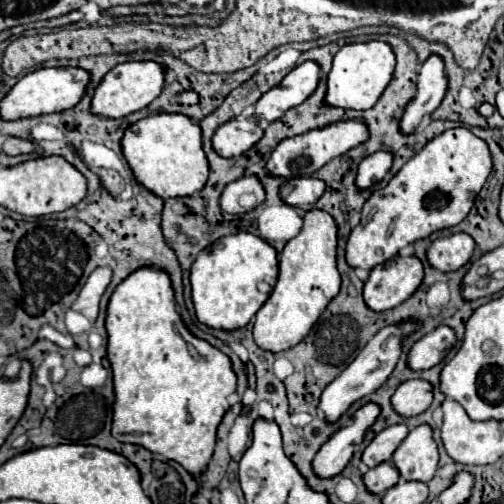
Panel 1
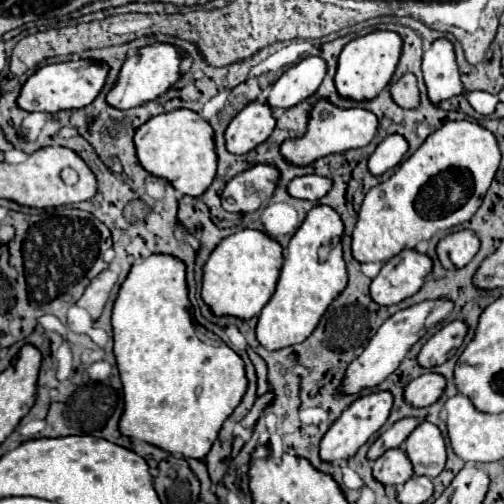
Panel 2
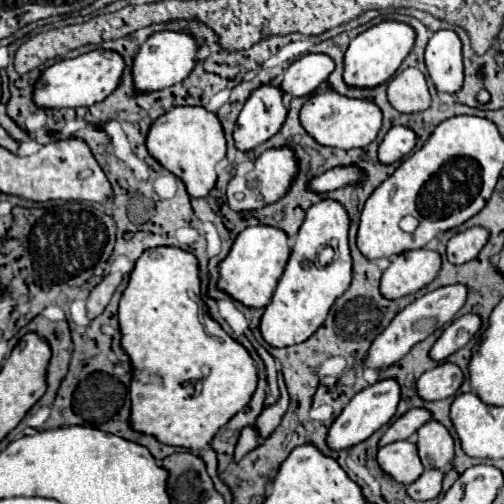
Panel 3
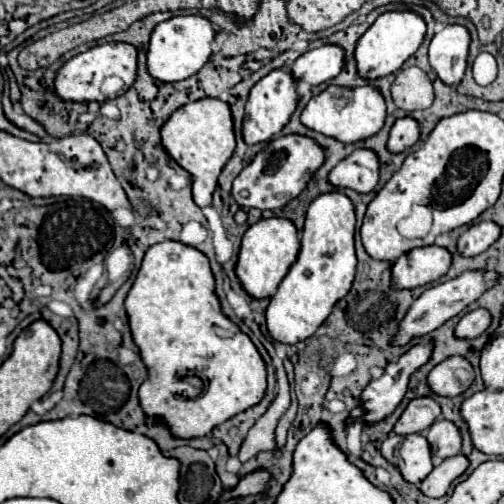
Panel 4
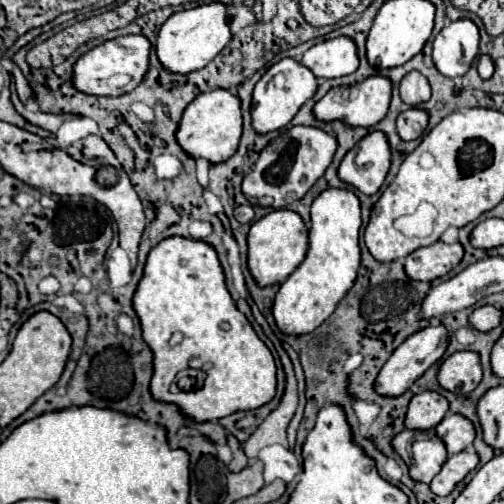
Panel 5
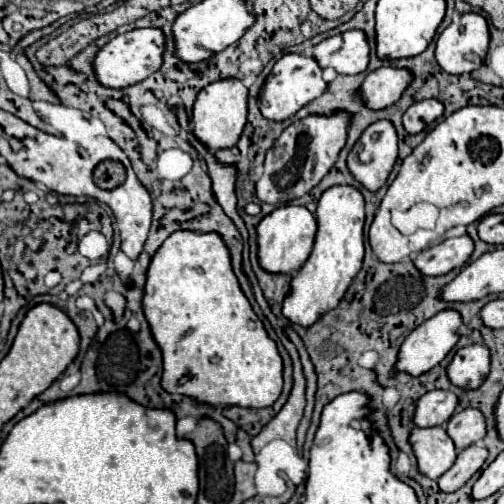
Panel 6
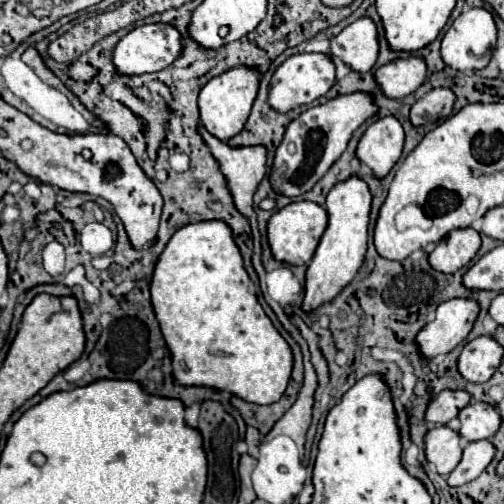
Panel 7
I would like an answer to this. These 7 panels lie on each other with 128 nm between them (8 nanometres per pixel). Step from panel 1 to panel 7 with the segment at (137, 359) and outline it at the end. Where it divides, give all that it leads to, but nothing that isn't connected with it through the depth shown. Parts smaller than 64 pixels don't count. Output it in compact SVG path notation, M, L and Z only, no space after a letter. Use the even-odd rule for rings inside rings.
M204 220L182 226L166 244L152 276L152 304L166 344L172 352L174 380L182 386L210 386L228 390L252 404L274 404L284 394L294 356L290 344L266 316L256 294L250 292L250 276L244 270L240 248L232 238L232 228L222 220Z

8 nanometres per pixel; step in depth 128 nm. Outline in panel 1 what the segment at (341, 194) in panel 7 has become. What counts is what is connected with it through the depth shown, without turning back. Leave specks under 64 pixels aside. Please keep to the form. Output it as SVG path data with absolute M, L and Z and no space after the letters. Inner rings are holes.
M314 208L306 212L302 232L284 246L278 282L254 322L254 342L262 350L282 352L296 346L316 324L320 312L330 304L336 292L340 292L342 278L336 266L336 234L338 226L334 218Z

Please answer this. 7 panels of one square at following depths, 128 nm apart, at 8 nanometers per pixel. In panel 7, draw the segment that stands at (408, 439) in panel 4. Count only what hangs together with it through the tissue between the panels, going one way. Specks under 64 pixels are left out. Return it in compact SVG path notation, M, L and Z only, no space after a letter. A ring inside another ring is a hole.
M434 426L428 436L426 436L426 458L428 462L434 462L438 472L442 476L448 476L460 462L460 456L462 456L462 446L460 446L460 434L448 426Z

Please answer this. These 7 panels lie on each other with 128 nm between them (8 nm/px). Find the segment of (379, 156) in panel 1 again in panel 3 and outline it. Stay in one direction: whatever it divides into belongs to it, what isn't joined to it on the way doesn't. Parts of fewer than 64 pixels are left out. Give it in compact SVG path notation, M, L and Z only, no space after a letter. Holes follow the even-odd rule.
M394 126L384 136L378 156L382 164L392 164L408 156L416 146L416 134L408 126Z

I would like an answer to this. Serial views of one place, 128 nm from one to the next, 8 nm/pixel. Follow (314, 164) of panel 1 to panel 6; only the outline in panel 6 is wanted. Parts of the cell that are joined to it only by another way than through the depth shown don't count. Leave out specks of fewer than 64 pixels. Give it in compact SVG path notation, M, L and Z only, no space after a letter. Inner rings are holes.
M382 66L374 72L370 72L360 88L360 94L364 96L364 102L368 108L386 108L400 100L404 90L412 84L414 76L408 68L394 68L394 66Z

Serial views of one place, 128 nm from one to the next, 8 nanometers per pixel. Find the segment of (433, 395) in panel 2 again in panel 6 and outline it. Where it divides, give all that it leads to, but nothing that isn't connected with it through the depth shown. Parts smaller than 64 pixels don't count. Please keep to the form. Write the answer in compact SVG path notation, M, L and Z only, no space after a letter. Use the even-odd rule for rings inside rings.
M484 344L460 348L448 364L448 378L460 388L478 388L490 370L490 350Z

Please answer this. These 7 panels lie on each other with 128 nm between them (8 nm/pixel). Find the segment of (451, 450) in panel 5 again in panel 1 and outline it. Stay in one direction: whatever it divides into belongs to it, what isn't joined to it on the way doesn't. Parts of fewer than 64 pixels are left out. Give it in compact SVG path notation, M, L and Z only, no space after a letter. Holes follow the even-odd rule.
M420 424L402 440L392 454L392 462L400 470L402 480L430 482L438 470L438 444L434 442L432 428Z

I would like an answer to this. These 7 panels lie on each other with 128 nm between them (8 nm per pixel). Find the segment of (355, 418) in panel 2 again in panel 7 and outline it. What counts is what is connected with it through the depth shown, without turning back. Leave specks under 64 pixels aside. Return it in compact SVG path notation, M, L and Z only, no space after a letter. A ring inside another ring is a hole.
M452 298L436 308L436 318L420 332L418 346L424 356L434 358L438 354L448 354L470 334L480 306L472 298Z

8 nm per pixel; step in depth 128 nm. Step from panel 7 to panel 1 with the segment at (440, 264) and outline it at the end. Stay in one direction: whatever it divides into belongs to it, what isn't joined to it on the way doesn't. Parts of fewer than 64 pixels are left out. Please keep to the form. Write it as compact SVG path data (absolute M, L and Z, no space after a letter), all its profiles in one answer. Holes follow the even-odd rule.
M394 256L370 272L364 284L364 300L376 312L390 310L408 300L422 278L424 266L416 256Z

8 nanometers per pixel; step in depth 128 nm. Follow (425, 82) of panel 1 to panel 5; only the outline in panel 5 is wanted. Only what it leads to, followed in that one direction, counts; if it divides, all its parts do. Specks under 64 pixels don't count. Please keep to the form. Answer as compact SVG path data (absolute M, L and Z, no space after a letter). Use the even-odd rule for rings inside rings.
M456 20L442 28L442 32L434 38L432 58L440 74L448 78L464 76L468 68L478 58L480 46L480 30L478 26L468 20Z

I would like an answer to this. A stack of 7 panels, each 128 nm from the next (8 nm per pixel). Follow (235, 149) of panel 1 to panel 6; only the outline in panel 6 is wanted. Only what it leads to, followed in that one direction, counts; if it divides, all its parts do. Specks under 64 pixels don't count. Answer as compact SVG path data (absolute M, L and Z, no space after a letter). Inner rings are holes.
M286 54L274 64L272 72L268 74L266 84L260 92L258 106L260 106L260 112L268 120L286 120L286 118L294 116L308 102L322 96L326 88L328 88L328 84L322 80L322 68L318 66L318 62L314 58L308 58L302 54Z

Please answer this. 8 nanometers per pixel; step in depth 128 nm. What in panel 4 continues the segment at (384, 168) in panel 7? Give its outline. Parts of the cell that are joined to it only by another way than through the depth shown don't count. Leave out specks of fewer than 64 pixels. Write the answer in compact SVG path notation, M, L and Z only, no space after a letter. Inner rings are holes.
M356 148L348 158L340 160L332 168L328 180L334 186L368 194L380 180L380 158L370 148Z

